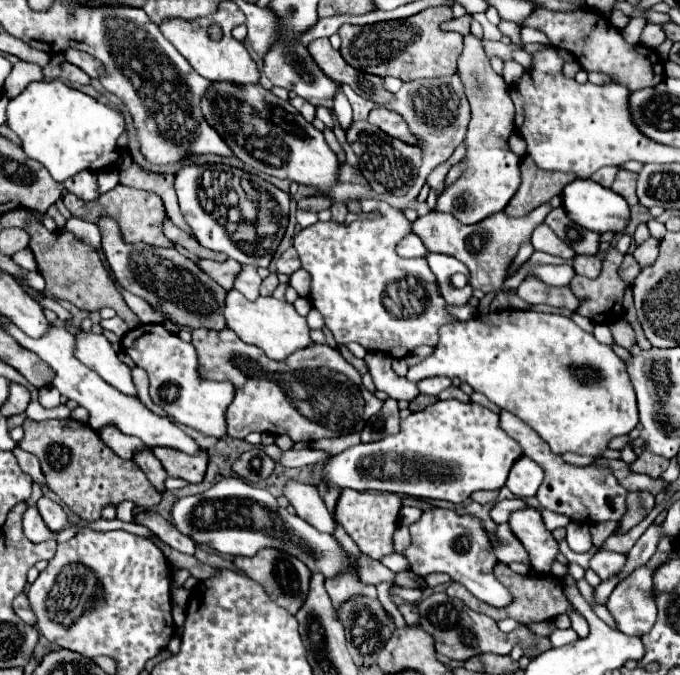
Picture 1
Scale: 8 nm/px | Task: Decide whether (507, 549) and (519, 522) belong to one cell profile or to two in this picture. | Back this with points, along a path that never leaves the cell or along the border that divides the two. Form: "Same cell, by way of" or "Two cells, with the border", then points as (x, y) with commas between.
Two cells, with the border (508, 523), (512, 532), (516, 534), (518, 540), (526, 547), (527, 553), (530, 555), (531, 567)

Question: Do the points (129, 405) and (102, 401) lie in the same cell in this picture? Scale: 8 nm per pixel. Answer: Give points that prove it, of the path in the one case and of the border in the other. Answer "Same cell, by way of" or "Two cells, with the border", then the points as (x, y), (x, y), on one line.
Same cell, by way of (115, 399)

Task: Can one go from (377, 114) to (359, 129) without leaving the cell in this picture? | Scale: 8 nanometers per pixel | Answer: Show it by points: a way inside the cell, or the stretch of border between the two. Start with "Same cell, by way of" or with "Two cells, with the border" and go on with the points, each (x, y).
Two cells, with the border (368, 119), (370, 124), (374, 124), (374, 126), (383, 130), (386, 134), (408, 144), (419, 145)

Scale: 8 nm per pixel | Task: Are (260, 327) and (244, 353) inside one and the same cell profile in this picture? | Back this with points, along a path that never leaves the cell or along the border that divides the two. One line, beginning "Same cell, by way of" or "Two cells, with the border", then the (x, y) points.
Two cells, with the border (226, 327), (234, 330), (238, 338), (241, 338), (244, 342), (258, 346), (268, 358), (277, 361), (285, 360), (294, 352), (306, 349), (313, 343)

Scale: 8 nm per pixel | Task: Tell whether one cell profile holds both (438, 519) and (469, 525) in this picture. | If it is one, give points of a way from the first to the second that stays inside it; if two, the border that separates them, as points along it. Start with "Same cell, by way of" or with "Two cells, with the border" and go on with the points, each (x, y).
Same cell, by way of (454, 534), (469, 527)

